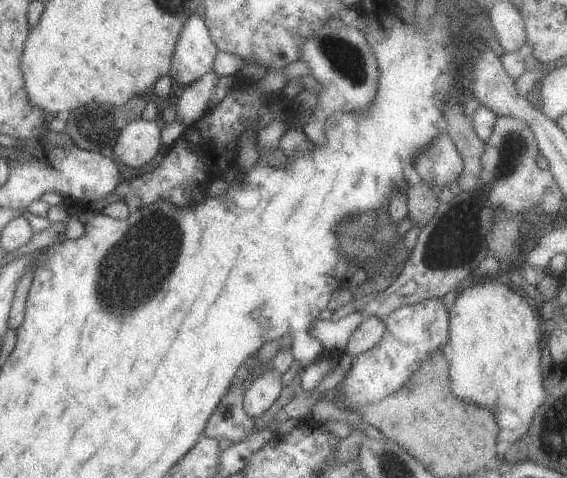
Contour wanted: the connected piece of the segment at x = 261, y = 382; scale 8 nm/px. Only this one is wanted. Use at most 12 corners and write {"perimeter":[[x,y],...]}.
{"perimeter":[[259,373],[243,391],[243,412],[254,420],[279,397],[281,375]]}

